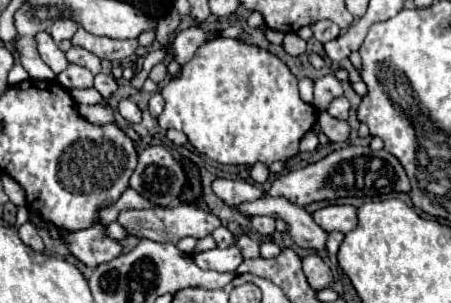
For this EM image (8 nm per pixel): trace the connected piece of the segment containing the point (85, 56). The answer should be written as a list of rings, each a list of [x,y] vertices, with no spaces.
[[[72,46],[72,48],[66,52],[66,58],[68,58],[68,62],[72,62],[72,64],[78,64],[78,66],[88,68],[92,74],[98,74],[98,72],[100,72],[100,58],[94,56],[92,52],[80,48],[80,46]]]

